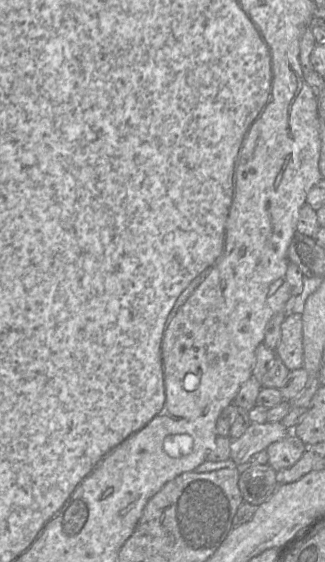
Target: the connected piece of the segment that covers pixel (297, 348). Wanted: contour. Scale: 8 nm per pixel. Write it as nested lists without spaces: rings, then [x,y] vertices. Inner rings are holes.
[[[288,313],[286,315],[281,324],[281,337],[275,353],[290,371],[303,368],[302,314]]]

